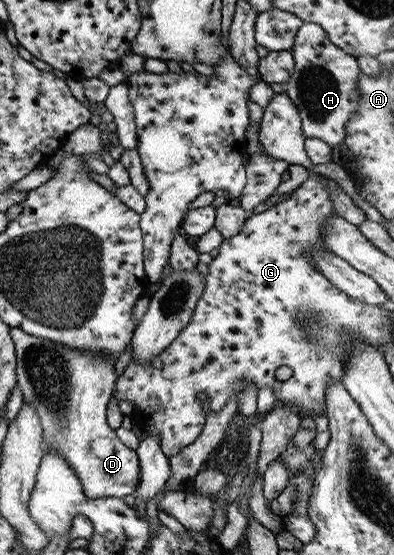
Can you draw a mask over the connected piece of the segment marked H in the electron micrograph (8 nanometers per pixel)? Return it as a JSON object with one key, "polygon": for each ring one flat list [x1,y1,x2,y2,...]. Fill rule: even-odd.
{"polygon":[[302,22,289,51,293,55,294,66,284,92,295,104,302,134,321,139,333,148,342,143,347,121,357,109,356,83,361,71,356,59,335,47,316,23]]}

